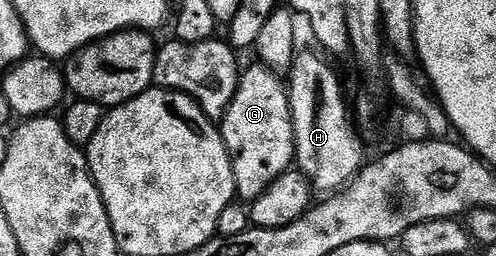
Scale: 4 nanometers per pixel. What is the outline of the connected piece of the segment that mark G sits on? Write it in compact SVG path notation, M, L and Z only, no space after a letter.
M261 63L253 64L247 69L245 66L241 70L236 93L232 95L232 103L220 122L220 132L232 163L234 191L246 203L254 201L268 187L272 187L272 183L276 179L280 179L280 175L291 172L296 161L294 155L294 120L290 114L290 94L287 86L284 84L283 78L282 81L278 78L281 76L275 70L267 69Z

